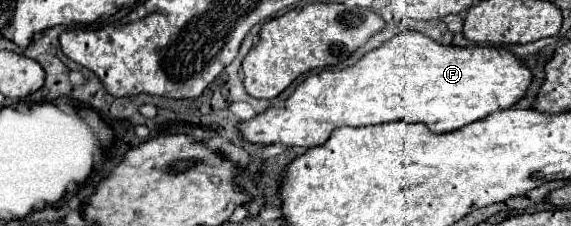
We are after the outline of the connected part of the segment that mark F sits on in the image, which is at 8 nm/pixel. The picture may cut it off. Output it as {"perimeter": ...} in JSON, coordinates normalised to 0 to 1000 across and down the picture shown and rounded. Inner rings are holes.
{"perimeter":[[[708,133],[687,177],[673,186],[665,212],[644,230],[627,283],[606,310],[567,310],[560,327],[539,336],[494,469],[476,469],[462,504],[420,540],[420,584],[434,628],[536,655],[567,637],[578,611],[581,575],[599,558],[651,558],[694,531],[739,540],[757,584],[774,593],[820,558],[865,496],[893,487],[921,425],[932,354],[935,319],[886,212],[778,204],[736,142]]]}

